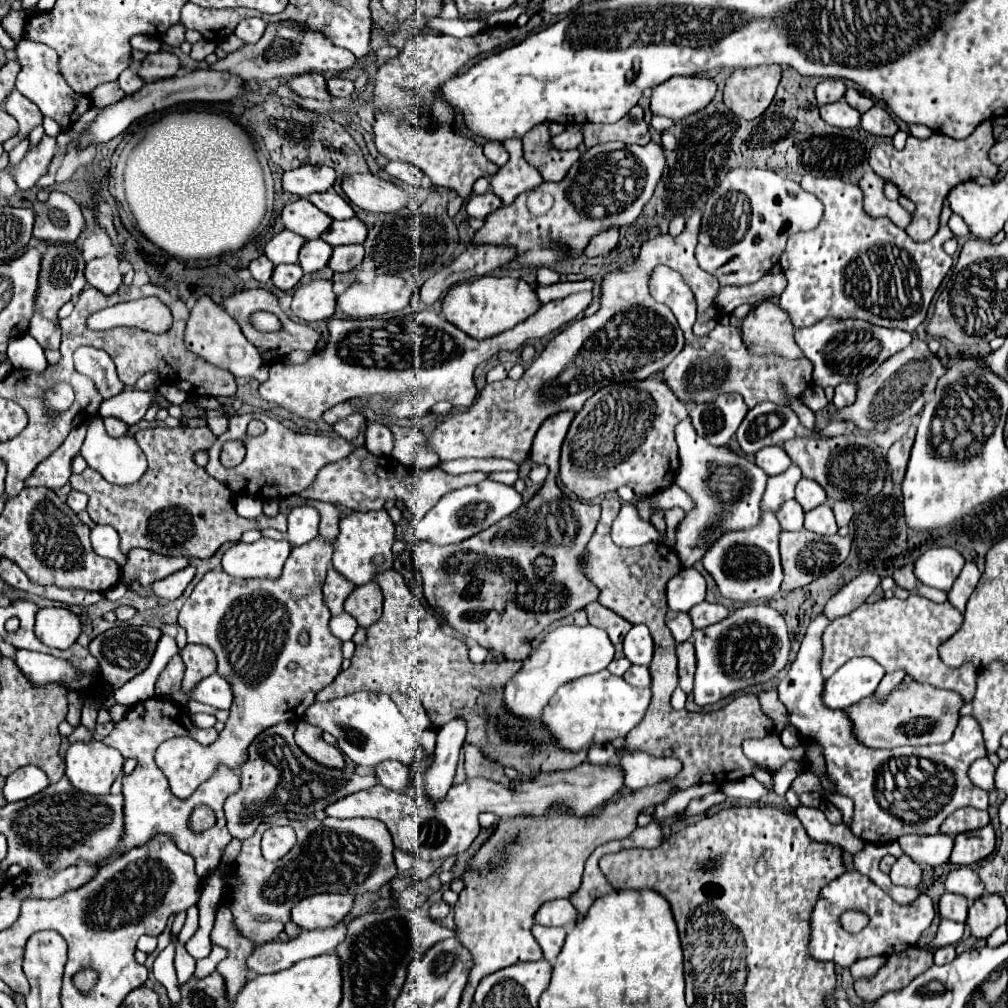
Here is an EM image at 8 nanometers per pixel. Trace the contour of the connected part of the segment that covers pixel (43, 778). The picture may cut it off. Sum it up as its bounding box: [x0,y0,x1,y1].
[3,765,49,801]

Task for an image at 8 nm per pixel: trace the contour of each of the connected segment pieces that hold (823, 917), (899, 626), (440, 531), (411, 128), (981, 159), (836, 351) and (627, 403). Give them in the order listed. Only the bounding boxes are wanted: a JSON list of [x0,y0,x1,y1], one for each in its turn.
[[809,871,935,967],[821,595,977,701],[415,481,523,545],[373,25,531,197],[869,121,999,241],[795,319,913,387],[559,377,685,501]]

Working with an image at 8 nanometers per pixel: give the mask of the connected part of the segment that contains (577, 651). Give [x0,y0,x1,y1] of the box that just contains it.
[505,625,613,719]

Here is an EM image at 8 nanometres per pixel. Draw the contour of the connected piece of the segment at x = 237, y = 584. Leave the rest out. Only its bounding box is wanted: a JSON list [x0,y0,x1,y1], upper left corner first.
[155,537,343,799]

